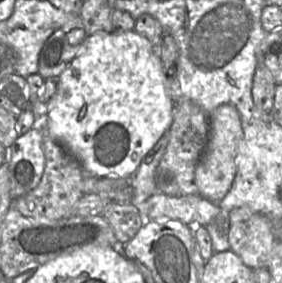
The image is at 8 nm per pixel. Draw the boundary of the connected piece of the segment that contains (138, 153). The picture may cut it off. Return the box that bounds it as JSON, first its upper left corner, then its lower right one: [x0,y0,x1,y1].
[46,30,174,177]

